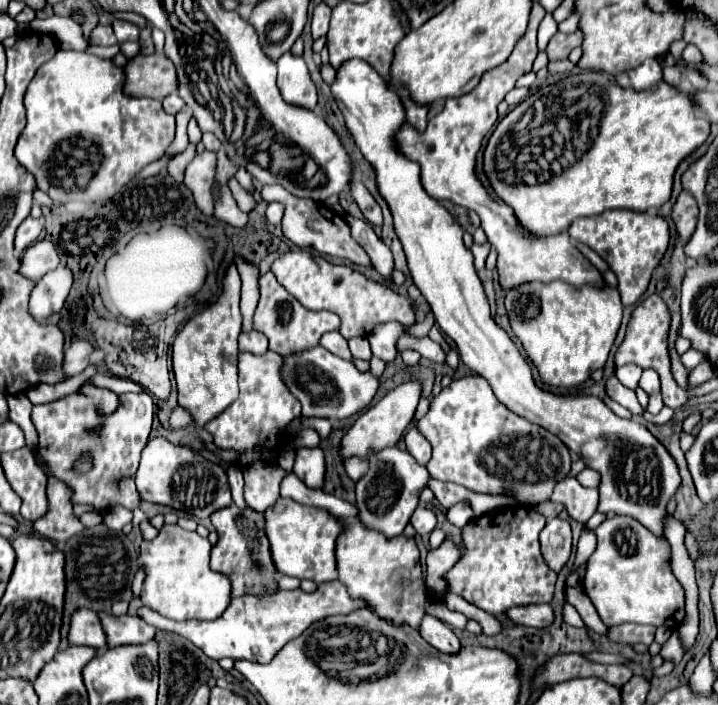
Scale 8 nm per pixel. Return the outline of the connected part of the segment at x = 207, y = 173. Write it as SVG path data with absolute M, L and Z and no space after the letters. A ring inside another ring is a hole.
M202 151L194 157L194 161L186 167L184 185L194 195L196 207L206 215L214 215L214 201L210 197L210 187L214 185L216 177L216 153L214 151Z

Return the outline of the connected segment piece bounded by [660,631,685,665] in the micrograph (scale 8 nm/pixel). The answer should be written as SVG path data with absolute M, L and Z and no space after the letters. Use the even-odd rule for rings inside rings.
M674 631L660 651L662 657L666 657L666 659L673 661L675 665L682 660L685 653L681 641L676 637L678 637L678 633Z

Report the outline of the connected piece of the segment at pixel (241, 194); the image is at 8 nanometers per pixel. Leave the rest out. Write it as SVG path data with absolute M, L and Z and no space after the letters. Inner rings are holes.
M232 179L232 181L228 183L228 187L230 187L230 191L234 193L234 199L236 199L238 207L240 207L244 213L250 213L250 211L256 209L256 201L254 201L254 197L248 195L248 193L238 185L236 179Z

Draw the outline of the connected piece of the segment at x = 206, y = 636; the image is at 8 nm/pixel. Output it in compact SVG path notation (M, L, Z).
M330 581L330 583L318 585L314 593L296 589L296 591L278 591L266 597L244 595L244 597L232 599L232 605L228 605L228 609L216 621L190 619L180 623L180 621L166 619L148 607L142 607L138 613L146 623L154 627L168 629L186 637L198 649L202 649L210 659L232 657L232 659L268 663L288 641L302 635L312 623L326 619L330 615L340 615L340 613L348 615L356 609L364 609L364 603L356 601L354 597L348 597L348 591L344 589L344 585L340 585L340 581Z

